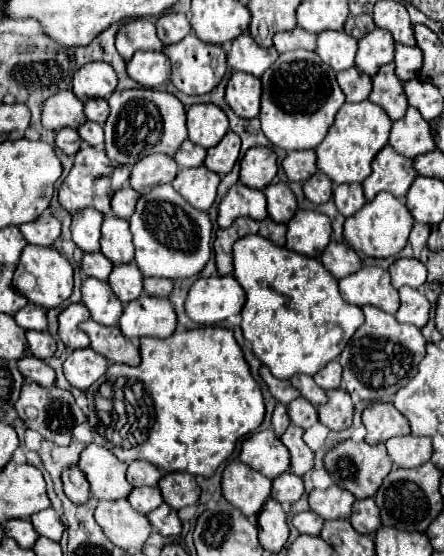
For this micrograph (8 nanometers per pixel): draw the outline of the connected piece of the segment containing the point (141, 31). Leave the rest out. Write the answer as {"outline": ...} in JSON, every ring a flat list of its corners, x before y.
{"outline":[[133,20,129,24,123,24,117,32,117,52,123,56,123,60,131,60,131,56,137,50,161,50,163,42,157,38,155,24,149,20]]}

